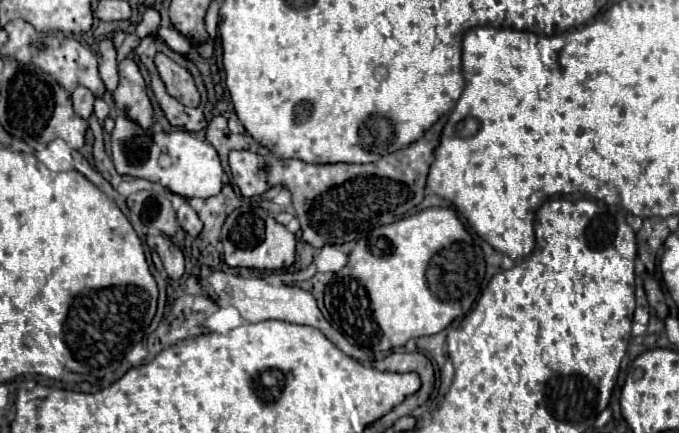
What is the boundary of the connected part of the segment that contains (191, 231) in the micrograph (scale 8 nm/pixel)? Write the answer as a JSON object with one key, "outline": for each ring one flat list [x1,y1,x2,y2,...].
{"outline":[[183,203,183,205,179,207,179,211,177,211,177,221,179,221,179,225,183,227,183,231,185,231,187,235,191,235,191,237,197,237,197,235,201,233,201,229,203,229,203,223,199,221,197,213,189,207,189,203]]}

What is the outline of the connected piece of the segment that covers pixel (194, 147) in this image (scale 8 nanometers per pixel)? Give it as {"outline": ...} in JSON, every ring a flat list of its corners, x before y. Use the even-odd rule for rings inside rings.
{"outline":[[125,115,115,119,115,129,111,133,113,147,113,165,121,175,143,177,149,181,157,181,169,187,173,193,181,197,213,197,221,191,223,167,219,163,217,151,203,139,193,137,187,131,173,131,165,135,157,135,153,131,141,129,135,121,129,121],[169,155,169,159,163,159]]}

